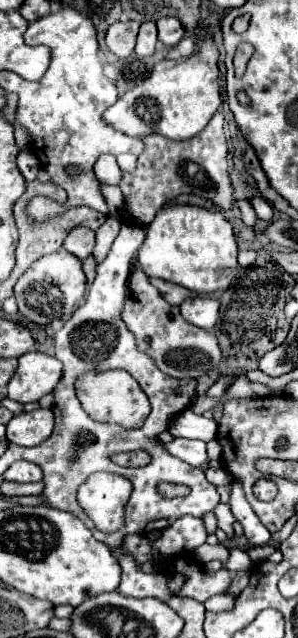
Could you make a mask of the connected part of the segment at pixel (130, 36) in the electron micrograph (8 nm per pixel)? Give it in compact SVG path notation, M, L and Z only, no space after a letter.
M118 21L110 25L106 33L108 49L118 57L128 57L134 51L138 29L140 29L140 23L134 23L134 21L124 21L124 23Z

